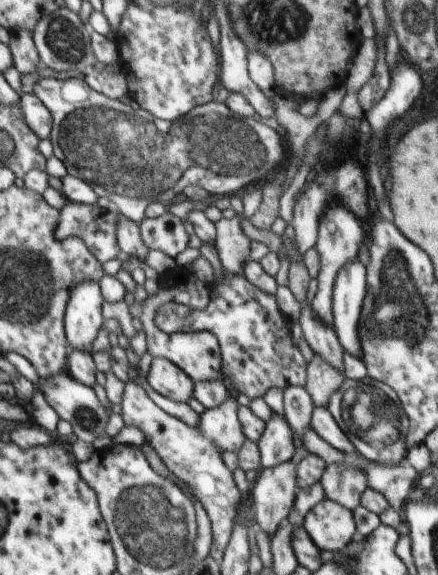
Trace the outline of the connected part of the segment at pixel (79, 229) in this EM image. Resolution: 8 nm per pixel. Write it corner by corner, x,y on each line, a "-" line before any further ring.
67,200
66,205
59,210
56,239
79,237
93,253
93,257
103,264
119,255
120,249
115,235
119,215
113,206
106,210
97,204
90,206

